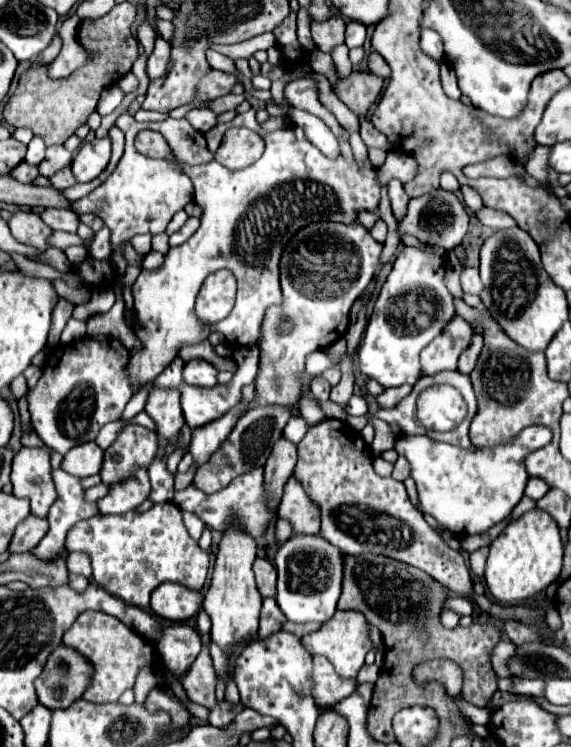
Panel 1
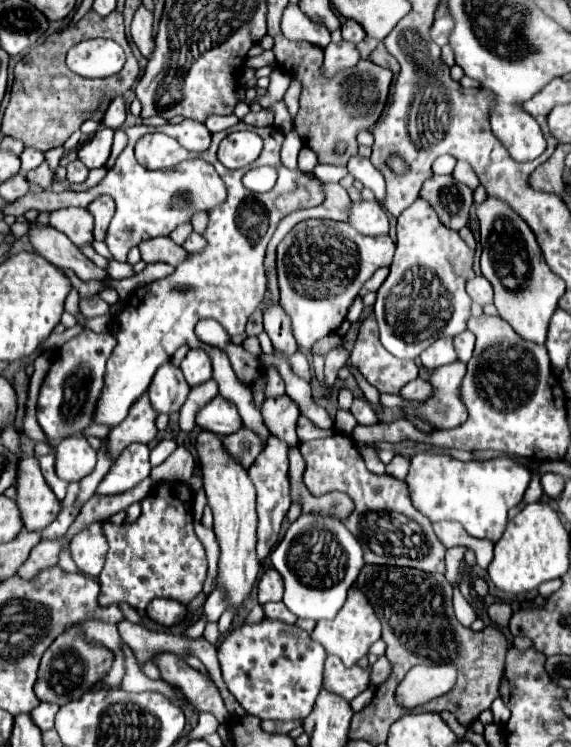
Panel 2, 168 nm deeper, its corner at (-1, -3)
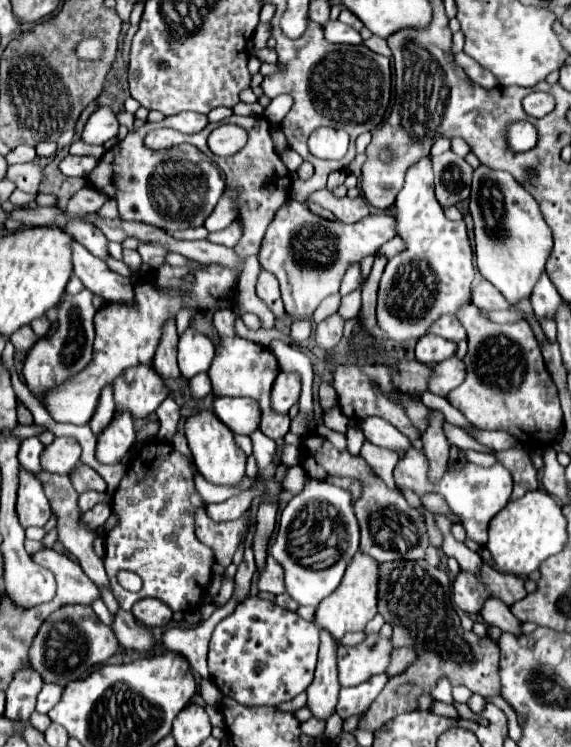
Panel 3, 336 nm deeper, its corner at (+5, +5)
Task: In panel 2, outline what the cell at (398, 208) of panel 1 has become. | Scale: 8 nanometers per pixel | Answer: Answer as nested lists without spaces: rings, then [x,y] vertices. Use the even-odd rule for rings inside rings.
[[[417,198],[409,208],[405,208],[401,212],[401,216],[397,218],[397,250],[395,250],[395,258],[393,258],[393,264],[391,264],[391,272],[387,276],[387,280],[381,284],[381,288],[377,290],[377,302],[373,306],[375,310],[375,316],[377,316],[377,322],[379,322],[379,338],[381,338],[381,344],[397,358],[403,358],[403,360],[417,360],[417,356],[435,342],[435,338],[443,338],[443,336],[455,336],[455,334],[461,334],[465,328],[467,328],[467,320],[471,318],[471,298],[469,294],[465,292],[465,284],[475,278],[475,272],[473,272],[473,256],[475,252],[461,240],[459,232],[447,228],[441,224],[437,212],[431,208],[431,204],[425,200],[425,198]]]

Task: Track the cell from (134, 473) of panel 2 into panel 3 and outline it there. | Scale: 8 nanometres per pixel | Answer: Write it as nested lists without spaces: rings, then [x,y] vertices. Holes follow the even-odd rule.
[[[125,412],[117,416],[97,438],[97,460],[103,464],[119,464],[135,446],[133,418]]]

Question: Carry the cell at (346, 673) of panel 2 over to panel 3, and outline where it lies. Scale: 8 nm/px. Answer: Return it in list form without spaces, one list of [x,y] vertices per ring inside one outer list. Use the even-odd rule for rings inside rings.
[[[369,634],[365,638],[365,642],[361,642],[359,646],[337,646],[337,664],[339,664],[339,682],[341,686],[357,686],[361,682],[367,682],[371,676],[375,674],[383,674],[387,664],[389,664],[389,654],[391,654],[393,646],[389,642],[389,638],[381,638],[379,634]]]

